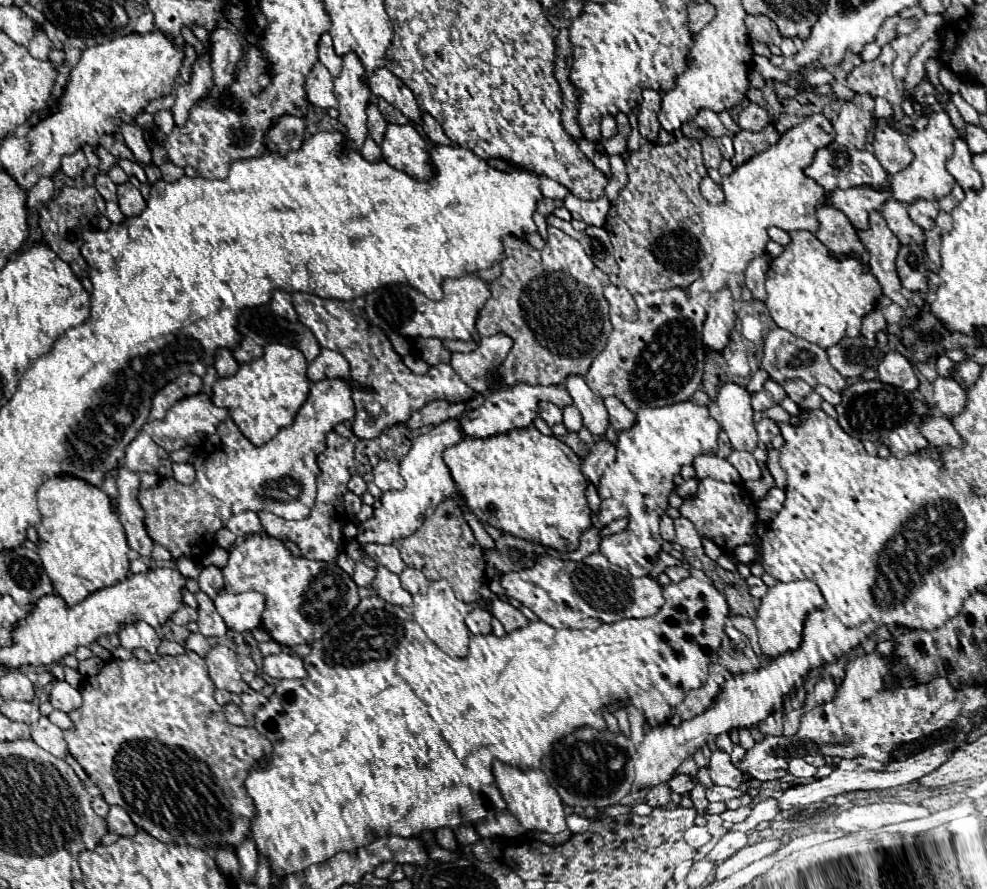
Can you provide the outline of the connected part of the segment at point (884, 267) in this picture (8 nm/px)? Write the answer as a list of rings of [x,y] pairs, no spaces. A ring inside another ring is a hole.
[[[880,212],[870,214],[870,224],[866,230],[858,230],[858,238],[870,254],[872,274],[878,278],[884,296],[888,296],[894,304],[906,308],[908,300],[900,294],[902,284],[896,272],[896,254],[900,240],[888,230]]]

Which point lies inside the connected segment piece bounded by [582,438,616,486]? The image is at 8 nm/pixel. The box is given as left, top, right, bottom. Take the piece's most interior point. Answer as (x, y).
(603, 453)

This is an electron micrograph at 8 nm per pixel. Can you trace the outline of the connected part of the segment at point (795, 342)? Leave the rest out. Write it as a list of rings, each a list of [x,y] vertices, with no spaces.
[[[774,328],[768,332],[766,340],[764,340],[764,358],[762,358],[762,368],[770,374],[770,378],[778,384],[786,382],[786,380],[792,380],[792,378],[802,378],[804,382],[808,382],[810,386],[816,386],[816,384],[824,384],[828,386],[830,390],[834,392],[840,392],[844,390],[846,386],[846,378],[840,376],[828,362],[828,356],[826,356],[826,350],[808,342],[808,340],[802,340],[782,328]]]

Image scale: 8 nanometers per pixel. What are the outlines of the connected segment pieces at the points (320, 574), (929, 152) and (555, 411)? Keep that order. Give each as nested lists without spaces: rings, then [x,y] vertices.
[[[266,534],[248,536],[242,544],[232,546],[228,550],[228,562],[222,568],[222,576],[224,590],[230,594],[254,590],[264,596],[266,610],[262,612],[260,624],[270,634],[270,638],[288,648],[312,644],[314,640],[322,638],[360,602],[358,586],[334,562],[294,556],[282,540]]]
[[[946,110],[934,112],[928,118],[928,126],[926,130],[922,130],[920,134],[910,134],[908,136],[908,146],[914,152],[914,162],[904,168],[902,172],[894,174],[892,178],[892,196],[900,202],[914,202],[916,198],[924,198],[924,200],[940,200],[946,194],[950,194],[950,190],[954,188],[956,180],[948,174],[946,170],[946,160],[952,156],[952,140],[958,138],[960,132],[954,128],[950,116]]]
[[[540,402],[538,404],[540,408],[540,418],[546,420],[546,424],[554,426],[554,424],[560,424],[562,422],[562,408],[558,408],[556,404],[550,404],[550,402]]]

